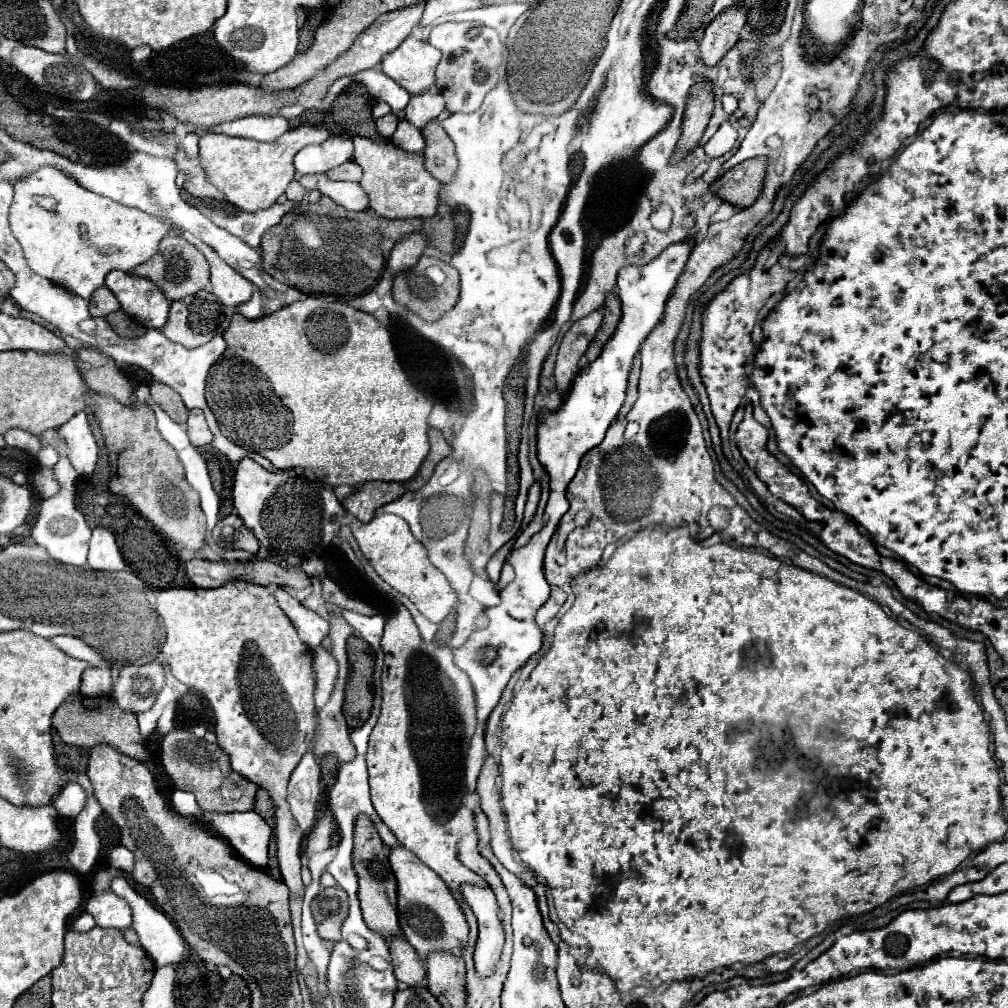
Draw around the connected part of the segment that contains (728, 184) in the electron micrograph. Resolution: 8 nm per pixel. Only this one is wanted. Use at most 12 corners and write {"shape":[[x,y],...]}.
{"shape":[[750,158],[712,184],[726,202],[748,208],[762,192],[768,158]]}

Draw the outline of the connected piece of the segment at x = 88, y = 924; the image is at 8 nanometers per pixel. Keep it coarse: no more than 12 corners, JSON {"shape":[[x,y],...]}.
{"shape":[[84,912],[74,920],[72,930],[88,932],[96,926],[92,914]]}

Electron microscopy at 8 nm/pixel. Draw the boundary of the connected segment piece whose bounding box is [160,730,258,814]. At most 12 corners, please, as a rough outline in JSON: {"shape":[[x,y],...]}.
{"shape":[[192,732],[164,736],[174,786],[202,810],[254,808],[258,786],[230,768],[218,744]]}

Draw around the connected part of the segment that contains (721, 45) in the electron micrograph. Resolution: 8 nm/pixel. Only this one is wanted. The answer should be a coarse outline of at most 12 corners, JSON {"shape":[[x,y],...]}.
{"shape":[[748,8],[724,10],[702,40],[700,56],[716,66],[738,42]]}

